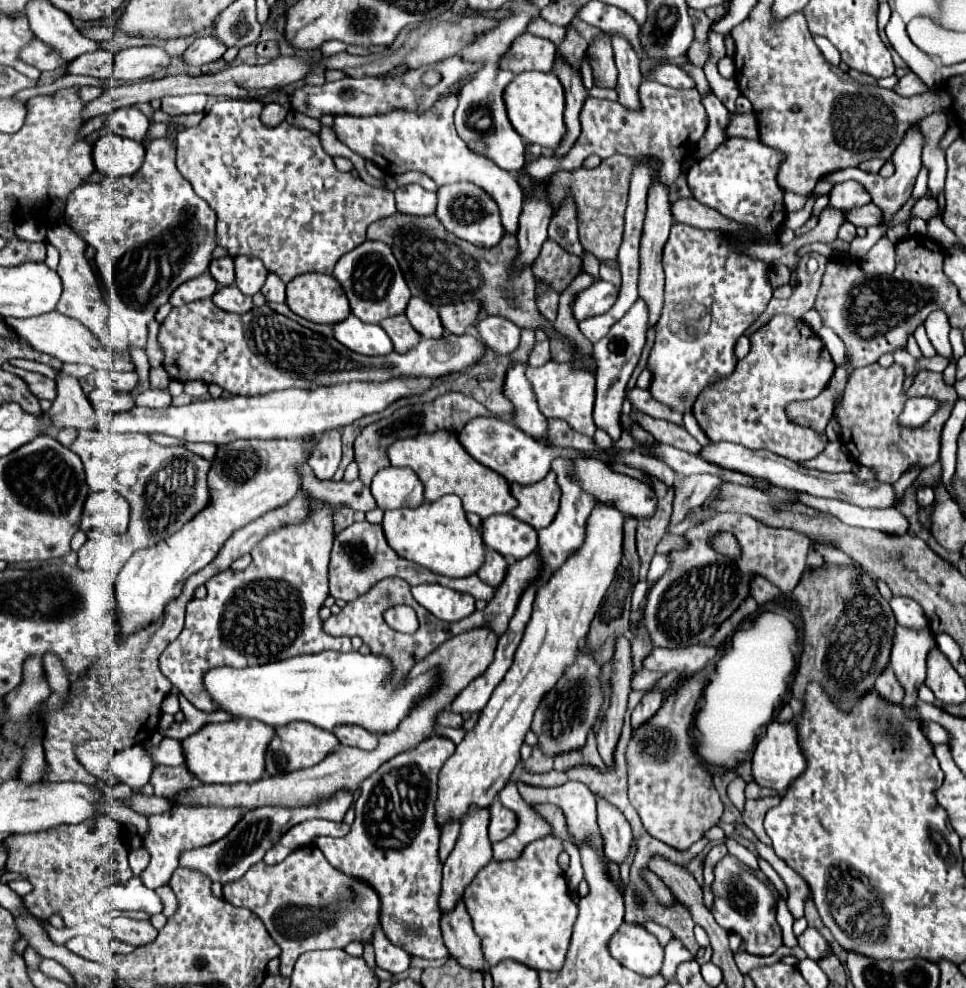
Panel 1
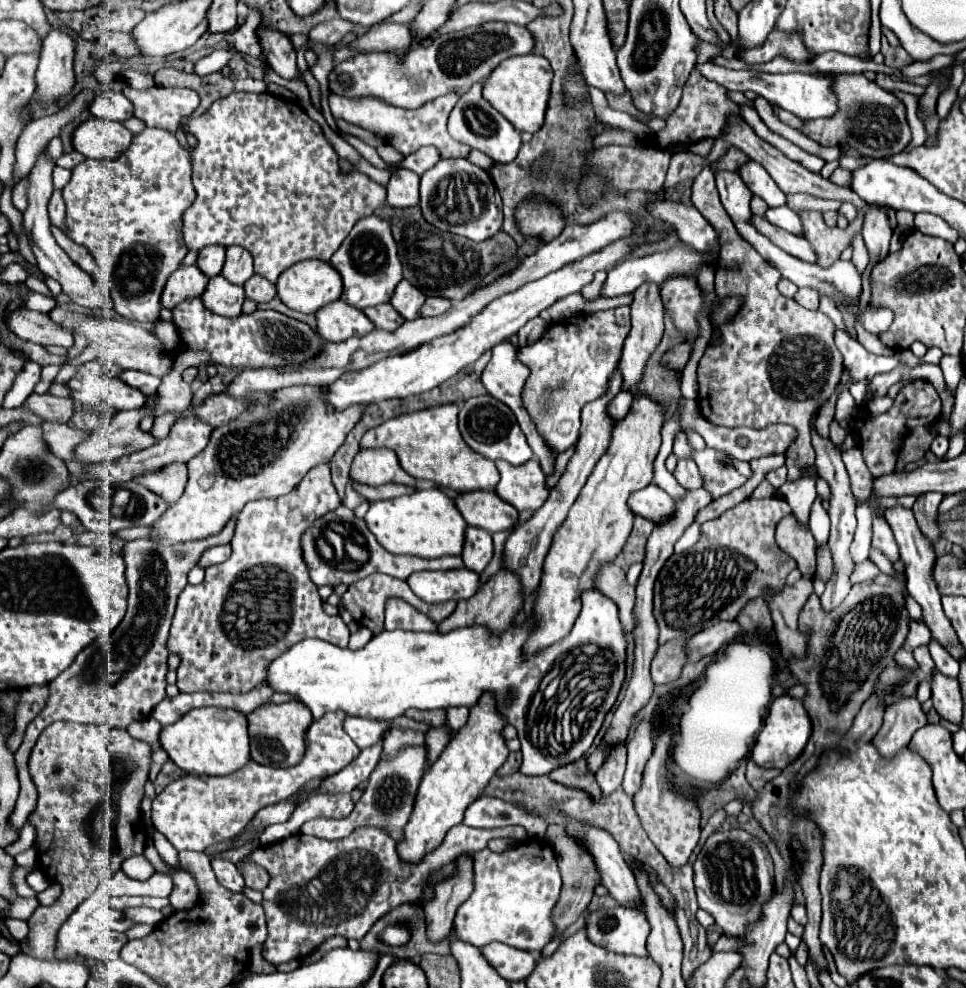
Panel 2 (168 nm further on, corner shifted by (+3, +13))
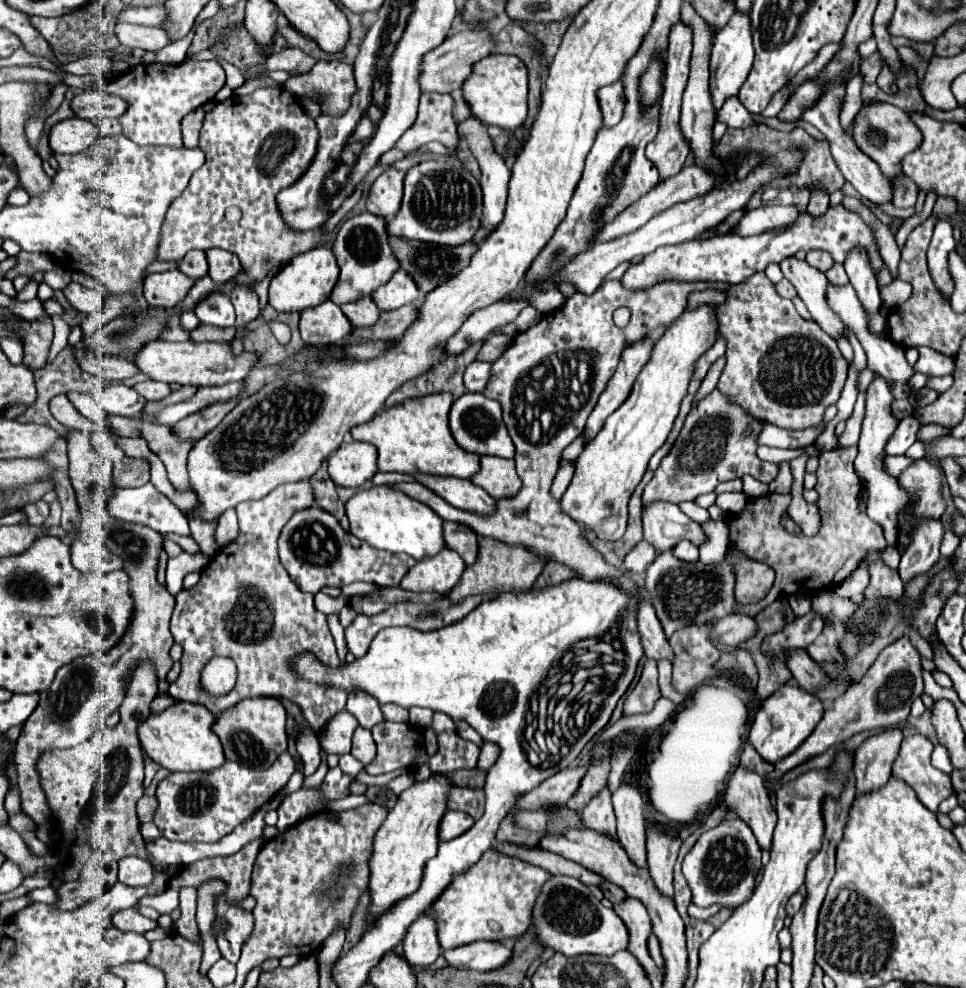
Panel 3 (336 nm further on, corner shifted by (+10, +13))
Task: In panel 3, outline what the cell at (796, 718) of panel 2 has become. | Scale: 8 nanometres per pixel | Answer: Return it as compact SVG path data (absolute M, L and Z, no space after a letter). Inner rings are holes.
M785 684L777 692L773 692L761 704L759 712L755 714L755 720L753 720L751 732L749 732L749 744L757 750L757 754L765 762L775 764L781 758L785 758L791 752L795 752L807 740L807 736L815 730L815 726L823 718L823 710L825 708L823 708L823 704L821 704L819 698L815 698L813 694L801 690L795 684ZM775 714L781 716L781 722L775 720Z

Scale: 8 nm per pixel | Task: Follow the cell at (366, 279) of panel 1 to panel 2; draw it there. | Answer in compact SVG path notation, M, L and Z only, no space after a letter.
M366 216L358 220L330 262L344 280L342 300L358 310L388 302L394 288L402 280L402 264L398 258L398 246L390 232L390 224L378 216Z

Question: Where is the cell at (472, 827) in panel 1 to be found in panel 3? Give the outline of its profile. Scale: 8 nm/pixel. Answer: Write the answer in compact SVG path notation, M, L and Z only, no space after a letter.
M423 916L409 926L409 932L403 940L405 960L413 968L427 968L441 954L441 946L437 944L437 920L431 916Z

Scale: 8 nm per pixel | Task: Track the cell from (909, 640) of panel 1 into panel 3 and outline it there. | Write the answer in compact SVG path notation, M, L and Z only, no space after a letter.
M885 730L863 740L863 744L855 750L857 794L885 786L891 776L891 768L897 758L901 740L901 730Z

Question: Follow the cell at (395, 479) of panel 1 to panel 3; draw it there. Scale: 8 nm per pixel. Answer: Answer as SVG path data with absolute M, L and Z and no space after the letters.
M365 442L341 444L329 456L329 476L337 486L361 488L377 474L377 448Z

